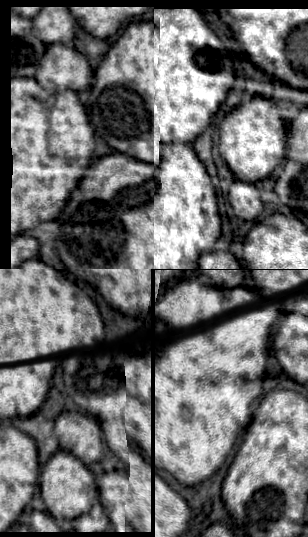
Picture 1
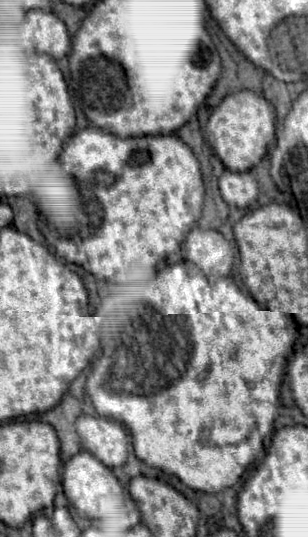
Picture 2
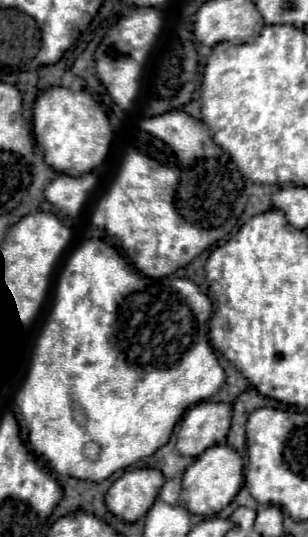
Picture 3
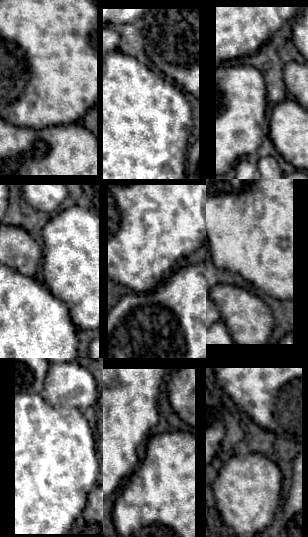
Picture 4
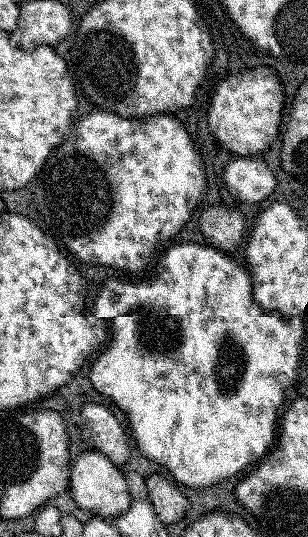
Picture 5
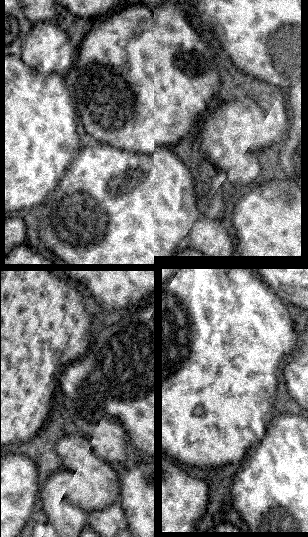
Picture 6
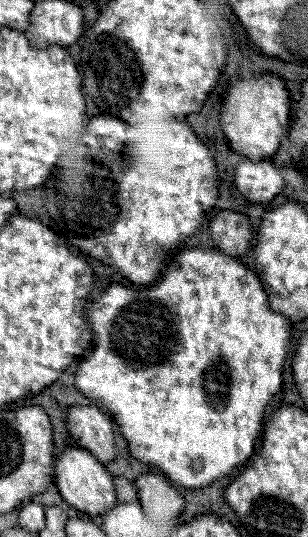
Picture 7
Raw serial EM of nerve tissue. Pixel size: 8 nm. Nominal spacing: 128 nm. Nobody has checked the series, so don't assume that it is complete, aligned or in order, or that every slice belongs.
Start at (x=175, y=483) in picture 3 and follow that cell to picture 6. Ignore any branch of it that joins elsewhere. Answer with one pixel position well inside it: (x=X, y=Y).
(x=108, y=524)

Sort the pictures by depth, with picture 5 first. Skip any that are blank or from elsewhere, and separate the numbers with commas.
5, 7, 3, 4, 2, 1, 6

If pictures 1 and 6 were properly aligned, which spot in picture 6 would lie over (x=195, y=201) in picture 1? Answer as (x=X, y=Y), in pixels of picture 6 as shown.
(x=174, y=194)

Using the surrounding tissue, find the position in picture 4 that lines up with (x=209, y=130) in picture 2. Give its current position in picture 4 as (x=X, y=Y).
(x=214, y=497)

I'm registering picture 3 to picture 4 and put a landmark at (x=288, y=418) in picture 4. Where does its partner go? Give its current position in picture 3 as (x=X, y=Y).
(x=25, y=53)

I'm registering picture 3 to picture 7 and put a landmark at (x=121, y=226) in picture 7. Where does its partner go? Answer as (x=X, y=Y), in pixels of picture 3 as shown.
(x=170, y=216)

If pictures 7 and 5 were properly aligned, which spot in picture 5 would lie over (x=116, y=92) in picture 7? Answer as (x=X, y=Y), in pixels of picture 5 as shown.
(x=110, y=89)

